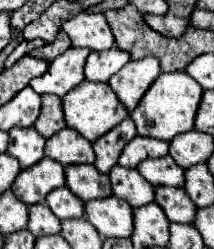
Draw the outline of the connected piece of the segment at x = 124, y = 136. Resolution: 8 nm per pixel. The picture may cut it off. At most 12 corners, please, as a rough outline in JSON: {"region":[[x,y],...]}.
{"region":[[131,118],[93,142],[95,168],[107,174],[135,138]]}

